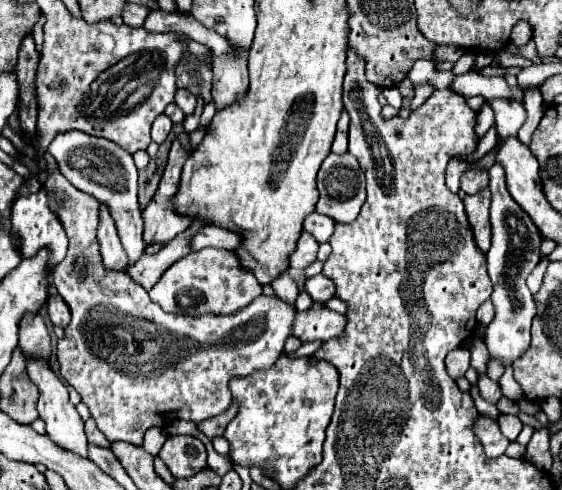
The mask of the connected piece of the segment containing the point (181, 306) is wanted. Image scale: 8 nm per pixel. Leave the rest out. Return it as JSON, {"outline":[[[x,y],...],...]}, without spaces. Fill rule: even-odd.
{"outline":[[[203,248],[179,258],[175,264],[171,264],[171,268],[165,270],[155,288],[149,292],[151,300],[157,302],[165,312],[189,316],[235,314],[237,310],[251,304],[259,294],[259,282],[251,272],[247,274],[247,270],[241,268],[239,258],[233,252],[217,248]]]}

